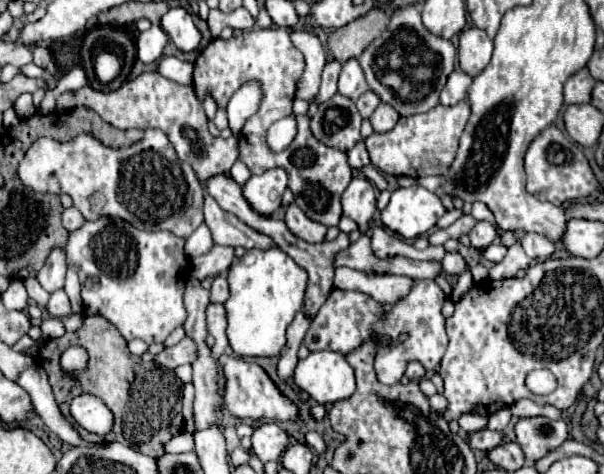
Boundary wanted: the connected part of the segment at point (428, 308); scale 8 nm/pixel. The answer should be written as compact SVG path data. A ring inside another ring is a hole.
M413 279L409 295L399 299L397 303L379 303L371 295L365 295L361 291L333 289L327 301L313 317L303 339L303 345L309 351L339 351L347 355L371 339L377 345L375 355L377 379L381 383L393 385L403 377L407 363L411 361L419 361L427 371L433 371L441 363L449 343L449 337L445 333L445 317L441 315L443 303L445 293L433 279ZM399 333L407 333L407 339L401 343L387 345L379 341L383 337L397 339Z

